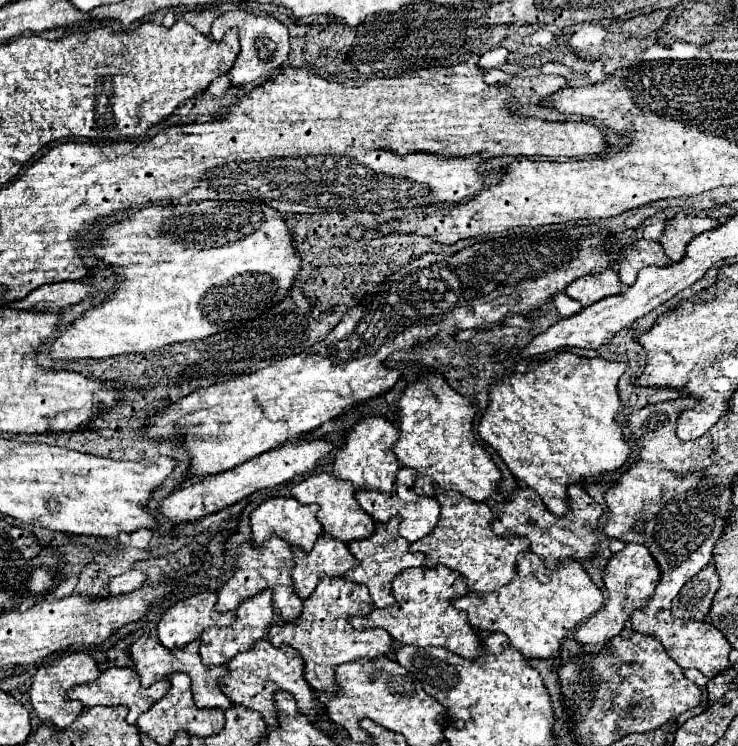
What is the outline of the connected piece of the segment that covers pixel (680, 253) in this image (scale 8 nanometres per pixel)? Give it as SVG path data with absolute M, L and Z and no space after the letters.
M679 213L675 219L667 223L667 229L661 237L661 245L671 259L671 263L679 263L685 257L685 247L691 243L693 237L705 231L717 229L721 223L711 217L693 217Z

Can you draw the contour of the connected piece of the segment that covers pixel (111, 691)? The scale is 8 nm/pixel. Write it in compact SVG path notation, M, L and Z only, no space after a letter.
M111 667L107 671L103 671L99 675L99 679L95 683L89 683L89 685L79 685L79 687L73 687L69 691L69 697L75 701L81 701L85 707L95 707L95 705L107 705L107 707L117 707L117 705L127 705L129 707L129 715L127 715L127 721L131 725L137 723L137 717L141 713L145 713L151 705L155 705L169 689L169 679L163 679L163 681L157 681L153 683L149 689L141 687L139 683L139 675L135 669L129 669L129 667Z

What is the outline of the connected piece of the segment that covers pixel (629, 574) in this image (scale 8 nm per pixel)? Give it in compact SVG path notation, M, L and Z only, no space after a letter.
M627 543L623 551L613 555L613 559L609 561L609 565L605 569L603 579L605 579L605 587L609 591L607 605L601 611L597 611L589 621L585 621L573 635L583 645L605 645L607 641L617 637L625 629L625 623L631 619L633 611L643 609L649 603L649 599L653 597L653 591L661 579L661 569L657 567L657 561L651 557L651 553L645 545Z

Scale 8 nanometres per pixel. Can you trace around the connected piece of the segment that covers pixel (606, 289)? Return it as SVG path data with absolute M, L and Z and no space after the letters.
M607 269L603 273L597 273L597 275L585 275L577 281L573 281L569 287L567 287L567 295L575 301L579 301L583 307L603 299L603 297L609 297L609 295L617 295L621 293L623 289L619 287L619 275L613 271L613 269Z

